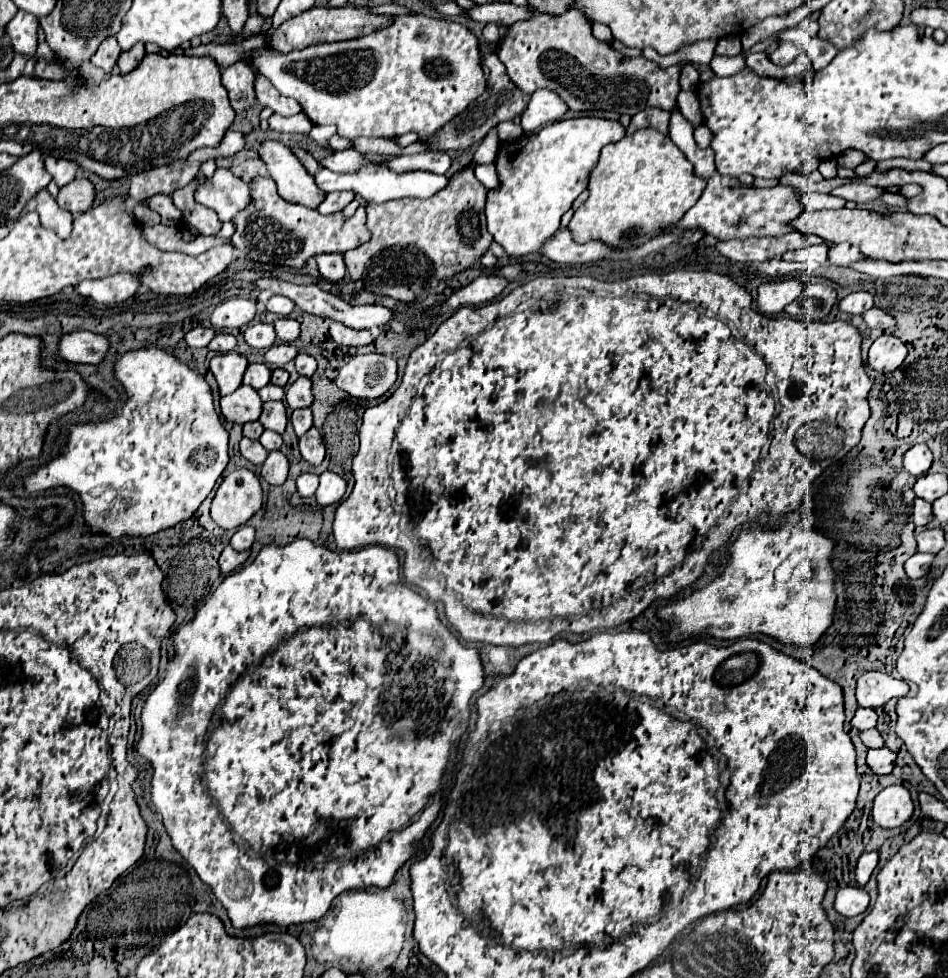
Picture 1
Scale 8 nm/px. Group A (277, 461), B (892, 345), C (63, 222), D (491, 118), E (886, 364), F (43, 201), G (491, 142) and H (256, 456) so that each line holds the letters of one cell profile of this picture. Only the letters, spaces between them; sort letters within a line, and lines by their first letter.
A
B E
C F
D
G
H

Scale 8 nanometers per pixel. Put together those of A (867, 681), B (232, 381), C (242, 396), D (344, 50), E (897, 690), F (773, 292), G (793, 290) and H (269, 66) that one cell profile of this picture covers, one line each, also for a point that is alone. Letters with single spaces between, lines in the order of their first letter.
A E
B
C
D H
F G

